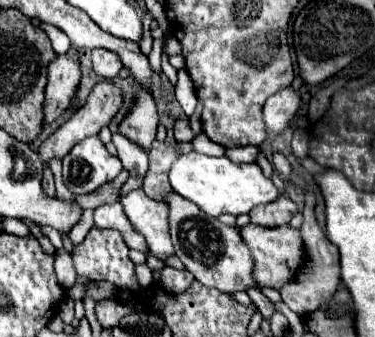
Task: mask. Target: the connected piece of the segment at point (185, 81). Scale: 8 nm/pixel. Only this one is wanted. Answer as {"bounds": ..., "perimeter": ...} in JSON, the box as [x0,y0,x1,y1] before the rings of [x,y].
{"bounds":[175,69,195,117],"perimeter":[[[179,69],[177,71],[177,85],[175,85],[175,95],[177,95],[177,101],[181,103],[183,111],[191,117],[193,115],[193,101],[195,99],[195,91],[193,91],[193,83],[191,83],[191,77],[185,69]]]}

